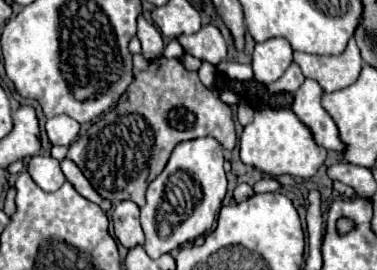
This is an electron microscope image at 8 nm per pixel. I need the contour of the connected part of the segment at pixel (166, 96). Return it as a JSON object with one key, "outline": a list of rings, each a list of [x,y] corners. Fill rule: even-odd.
{"outline":[[[160,57],[152,61],[144,71],[138,71],[126,95],[118,101],[114,113],[116,119],[102,117],[80,137],[80,141],[76,139],[68,151],[68,159],[72,159],[80,167],[84,177],[92,183],[92,187],[112,203],[130,199],[138,207],[142,207],[146,203],[148,183],[162,173],[162,169],[166,167],[172,155],[172,149],[182,141],[190,141],[198,137],[214,137],[228,151],[232,151],[236,145],[232,105],[224,103],[212,89],[204,87],[202,81],[198,79],[198,73],[184,69],[180,59]]]}

